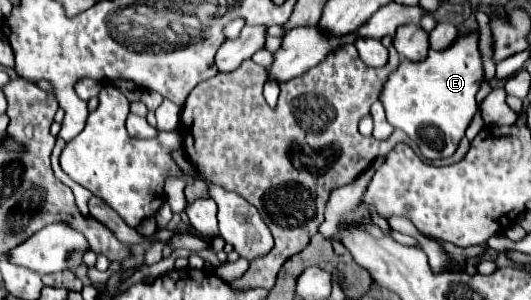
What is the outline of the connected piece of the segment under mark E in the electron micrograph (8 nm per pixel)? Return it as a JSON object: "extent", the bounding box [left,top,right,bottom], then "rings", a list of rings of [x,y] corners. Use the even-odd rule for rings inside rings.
{"extent":[379,34,483,160],"rings":[[[477,34],[459,36],[453,46],[443,52],[431,50],[421,62],[401,60],[379,94],[389,124],[403,130],[429,160],[449,158],[479,110],[475,94],[483,80],[483,62],[477,42]],[[427,126],[435,126],[437,130],[425,130]]]}

